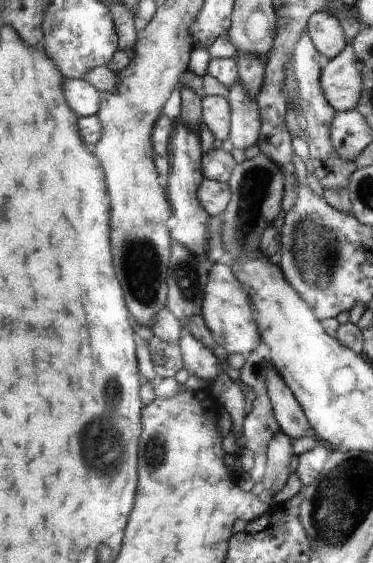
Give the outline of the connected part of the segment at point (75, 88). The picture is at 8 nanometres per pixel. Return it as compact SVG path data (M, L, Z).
M67 79L68 101L79 116L99 115L103 106L102 94L88 80Z

